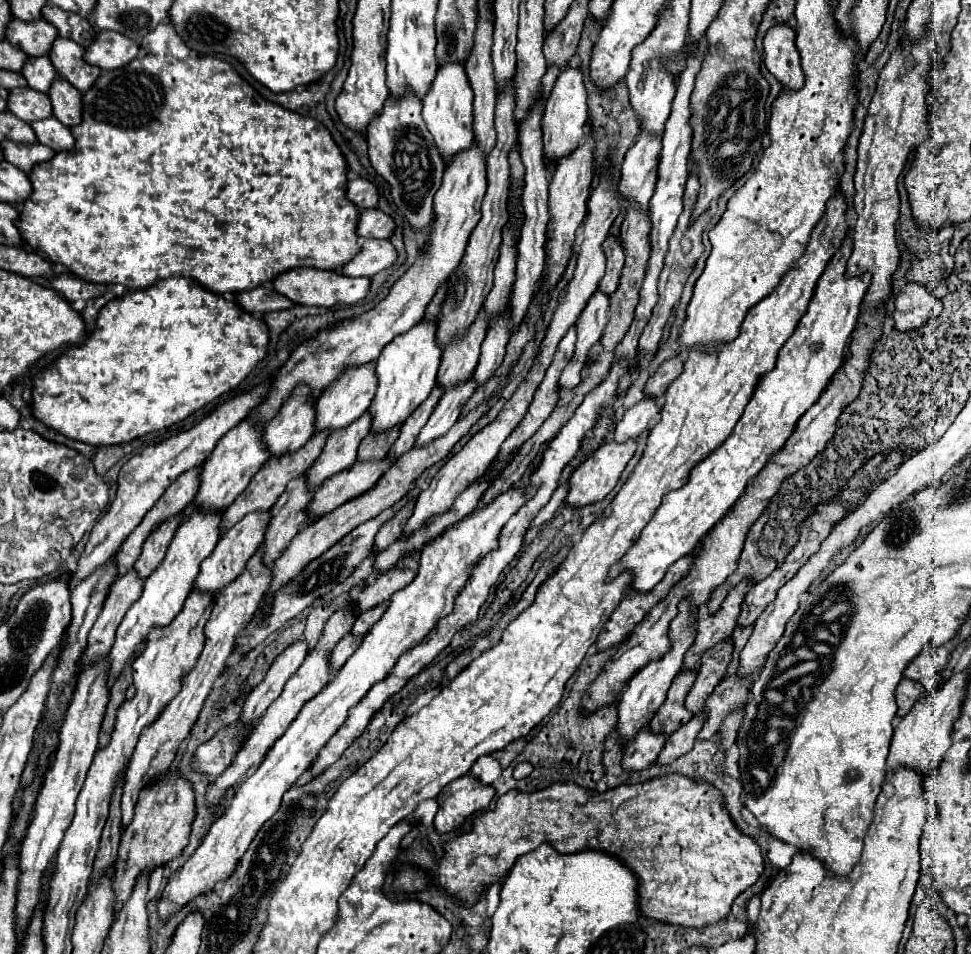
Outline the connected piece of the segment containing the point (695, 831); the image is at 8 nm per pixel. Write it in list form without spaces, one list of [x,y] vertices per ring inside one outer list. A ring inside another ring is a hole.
[[[666,775],[646,783],[620,785],[608,789],[606,793],[596,793],[592,789],[578,787],[576,783],[554,783],[534,793],[508,791],[498,799],[494,811],[486,811],[484,815],[476,817],[472,831],[458,835],[444,845],[446,857],[440,861],[432,877],[426,871],[404,867],[394,879],[394,889],[414,893],[424,889],[428,881],[434,881],[458,901],[472,905],[474,899],[478,899],[478,893],[494,881],[500,881],[520,855],[534,851],[546,841],[550,841],[560,853],[602,849],[616,855],[640,879],[640,911],[644,911],[646,917],[654,917],[662,923],[684,927],[700,929],[710,923],[724,921],[730,915],[734,899],[752,887],[764,873],[760,845],[754,841],[754,837],[744,835],[730,819],[730,813],[724,805],[724,795],[716,787],[710,787],[710,783],[698,783],[698,779],[686,779],[686,775]]]

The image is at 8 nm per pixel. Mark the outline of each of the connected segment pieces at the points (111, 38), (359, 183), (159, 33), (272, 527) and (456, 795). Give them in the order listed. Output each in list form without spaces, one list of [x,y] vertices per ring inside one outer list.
[[[100,31],[96,41],[86,49],[86,61],[100,69],[118,69],[136,59],[140,47],[114,31]]]
[[[354,179],[348,183],[348,199],[354,201],[360,209],[366,209],[366,207],[376,207],[378,205],[378,199],[380,199],[380,193],[378,193],[378,187],[368,181],[368,179]]]
[[[170,21],[160,23],[152,33],[148,33],[140,41],[140,47],[148,55],[172,55],[176,59],[186,59],[190,55],[190,47],[174,31],[174,25]]]
[[[300,477],[288,483],[286,491],[278,497],[274,507],[270,509],[270,521],[262,541],[266,567],[272,565],[282,555],[282,551],[300,531],[300,525],[306,521],[304,509],[308,501],[310,501],[310,495],[306,493],[304,477]]]
[[[470,773],[452,781],[438,795],[438,813],[434,819],[436,833],[448,835],[462,827],[462,823],[478,811],[488,809],[494,797],[492,785],[482,785]]]

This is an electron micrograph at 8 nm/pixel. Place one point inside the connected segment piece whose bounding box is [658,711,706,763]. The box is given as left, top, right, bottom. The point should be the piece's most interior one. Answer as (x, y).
(680, 742)

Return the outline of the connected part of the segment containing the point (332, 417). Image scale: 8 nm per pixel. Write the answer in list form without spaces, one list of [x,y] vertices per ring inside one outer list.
[[[370,363],[368,367],[352,367],[350,371],[346,371],[346,375],[342,375],[342,379],[338,379],[338,383],[332,383],[322,397],[316,401],[314,409],[316,409],[316,419],[314,419],[314,431],[338,431],[348,427],[350,423],[354,423],[358,417],[362,417],[362,413],[368,409],[370,399],[374,397],[376,391],[376,375],[374,375],[374,363]]]

